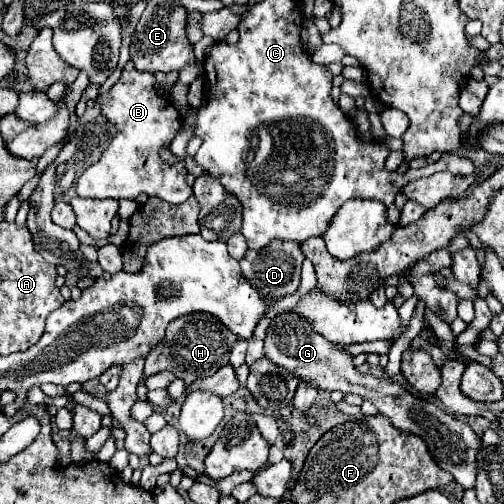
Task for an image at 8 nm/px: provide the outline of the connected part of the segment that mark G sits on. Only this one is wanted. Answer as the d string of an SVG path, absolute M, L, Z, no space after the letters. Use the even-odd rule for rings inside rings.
M280 312L278 316L272 318L264 340L264 354L270 362L282 366L290 374L296 374L308 386L320 390L338 390L342 394L358 394L364 400L372 402L378 408L378 412L388 416L398 430L420 436L426 442L436 464L446 472L450 472L462 488L474 486L476 472L478 472L476 450L480 450L480 440L468 424L460 422L458 418L454 418L434 402L412 394L406 384L400 384L384 376L360 374L352 362L354 356L348 350L344 350L342 344L334 344L326 340L322 334L318 334L312 328L312 324L300 314Z

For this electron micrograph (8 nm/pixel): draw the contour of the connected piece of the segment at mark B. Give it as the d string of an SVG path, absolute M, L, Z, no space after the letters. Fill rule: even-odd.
M128 62L122 70L120 80L100 96L102 114L116 124L116 136L108 150L102 154L102 158L86 168L78 182L76 182L76 194L80 198L130 198L136 200L138 194L148 194L162 198L170 204L184 202L192 188L186 184L186 168L184 164L166 164L160 160L158 152L160 148L168 146L176 132L180 130L180 114L168 102L166 98L158 96L154 90L154 74L150 72L138 72L132 62Z

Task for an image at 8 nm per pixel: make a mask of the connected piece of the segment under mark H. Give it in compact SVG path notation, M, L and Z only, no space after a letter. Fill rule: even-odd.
M192 312L178 316L170 322L168 334L164 338L164 344L168 346L156 346L152 354L148 354L146 364L144 364L144 374L142 380L150 378L152 374L158 374L162 370L174 372L178 378L182 378L188 384L192 384L198 378L212 376L216 370L226 366L230 362L230 350L236 344L236 334L228 330L216 316L204 314L204 312Z

